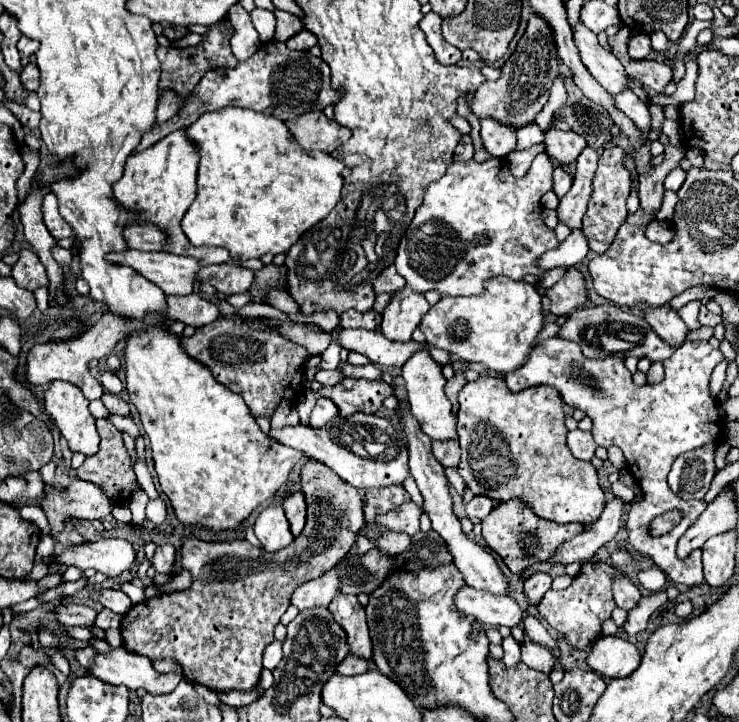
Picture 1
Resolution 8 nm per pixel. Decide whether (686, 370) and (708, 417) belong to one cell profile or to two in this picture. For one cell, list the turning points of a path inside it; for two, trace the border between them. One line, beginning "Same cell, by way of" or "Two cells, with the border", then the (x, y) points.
Same cell, by way of (694, 396)

